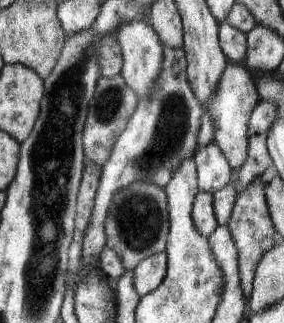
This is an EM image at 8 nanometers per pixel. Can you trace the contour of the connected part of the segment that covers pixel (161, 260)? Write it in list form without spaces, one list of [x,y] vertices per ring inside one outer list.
[[[161,252],[142,259],[133,270],[133,287],[140,298],[155,291],[167,273],[167,254]]]

